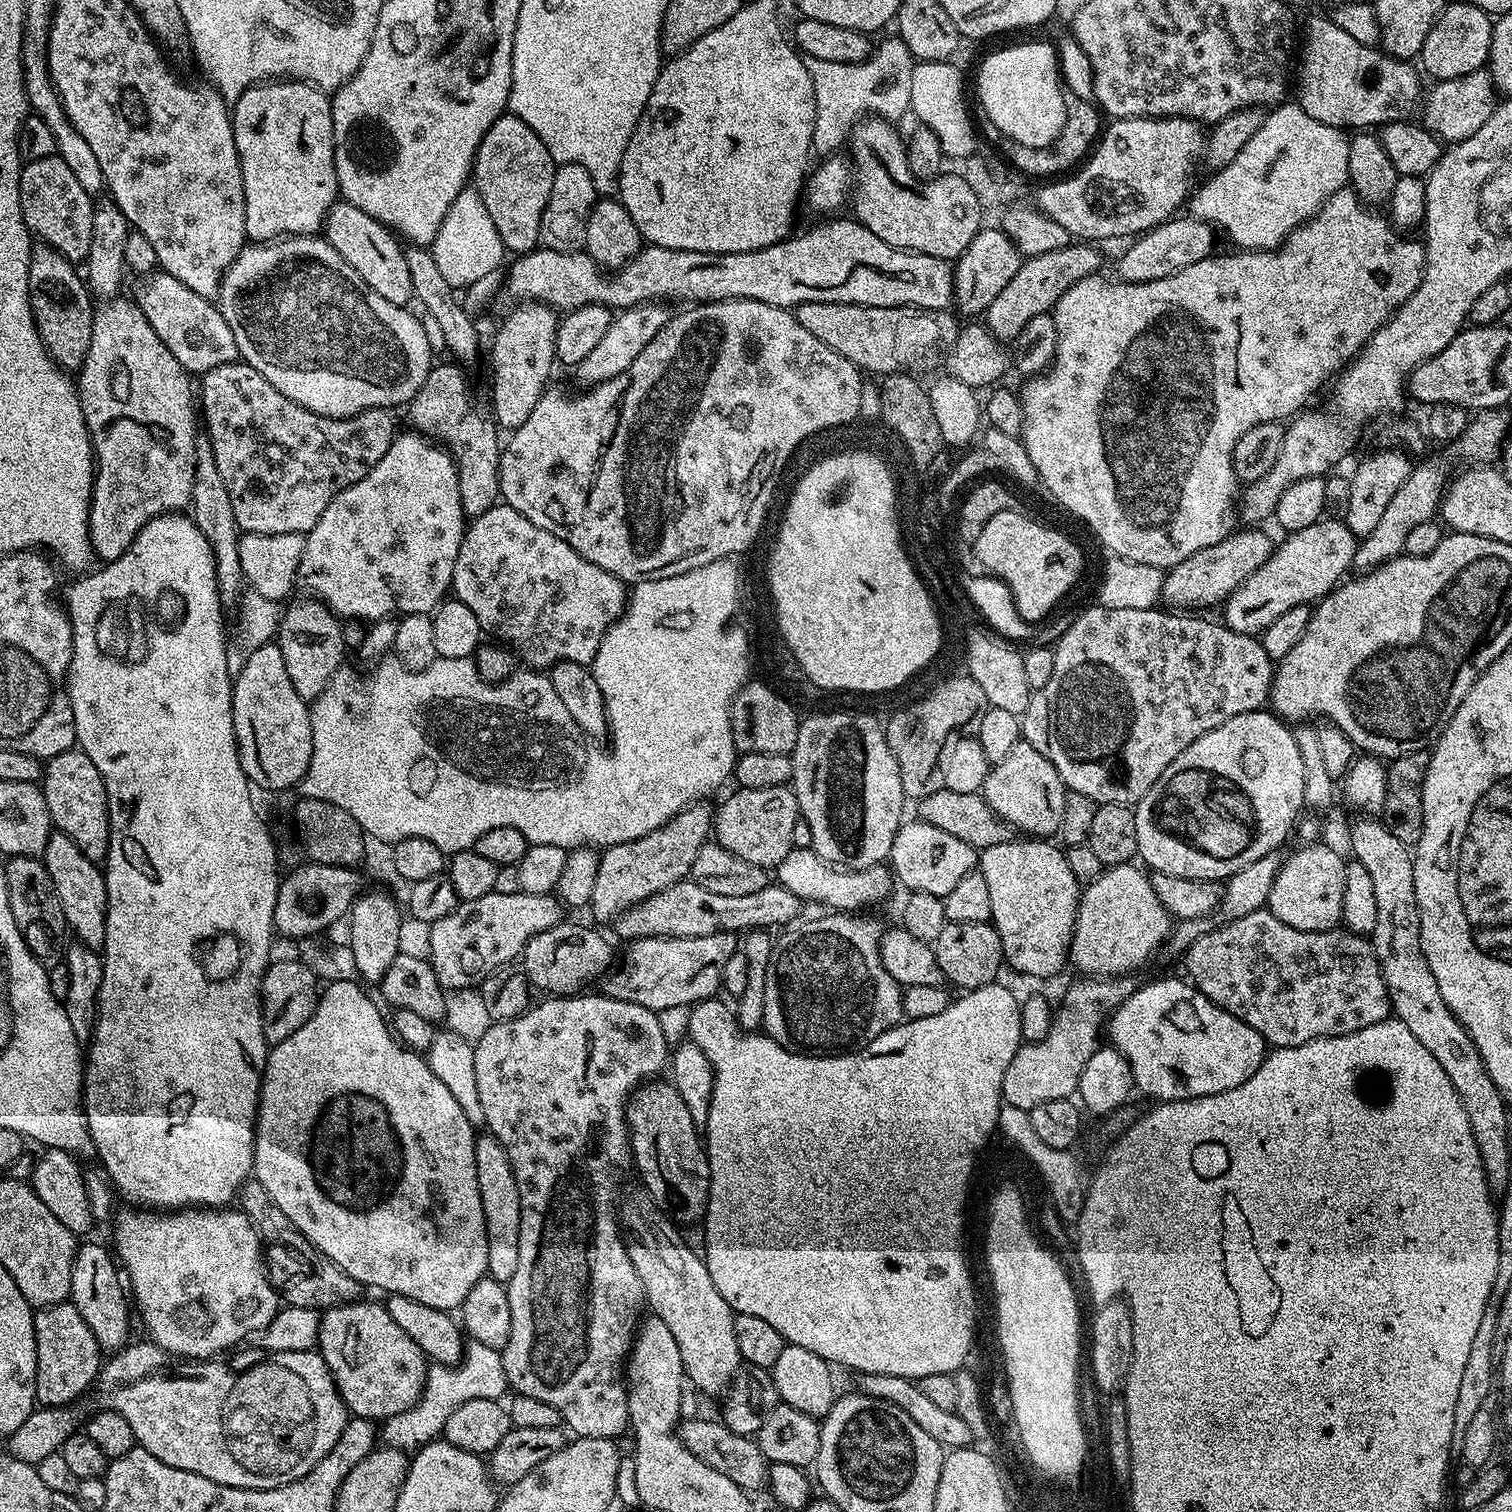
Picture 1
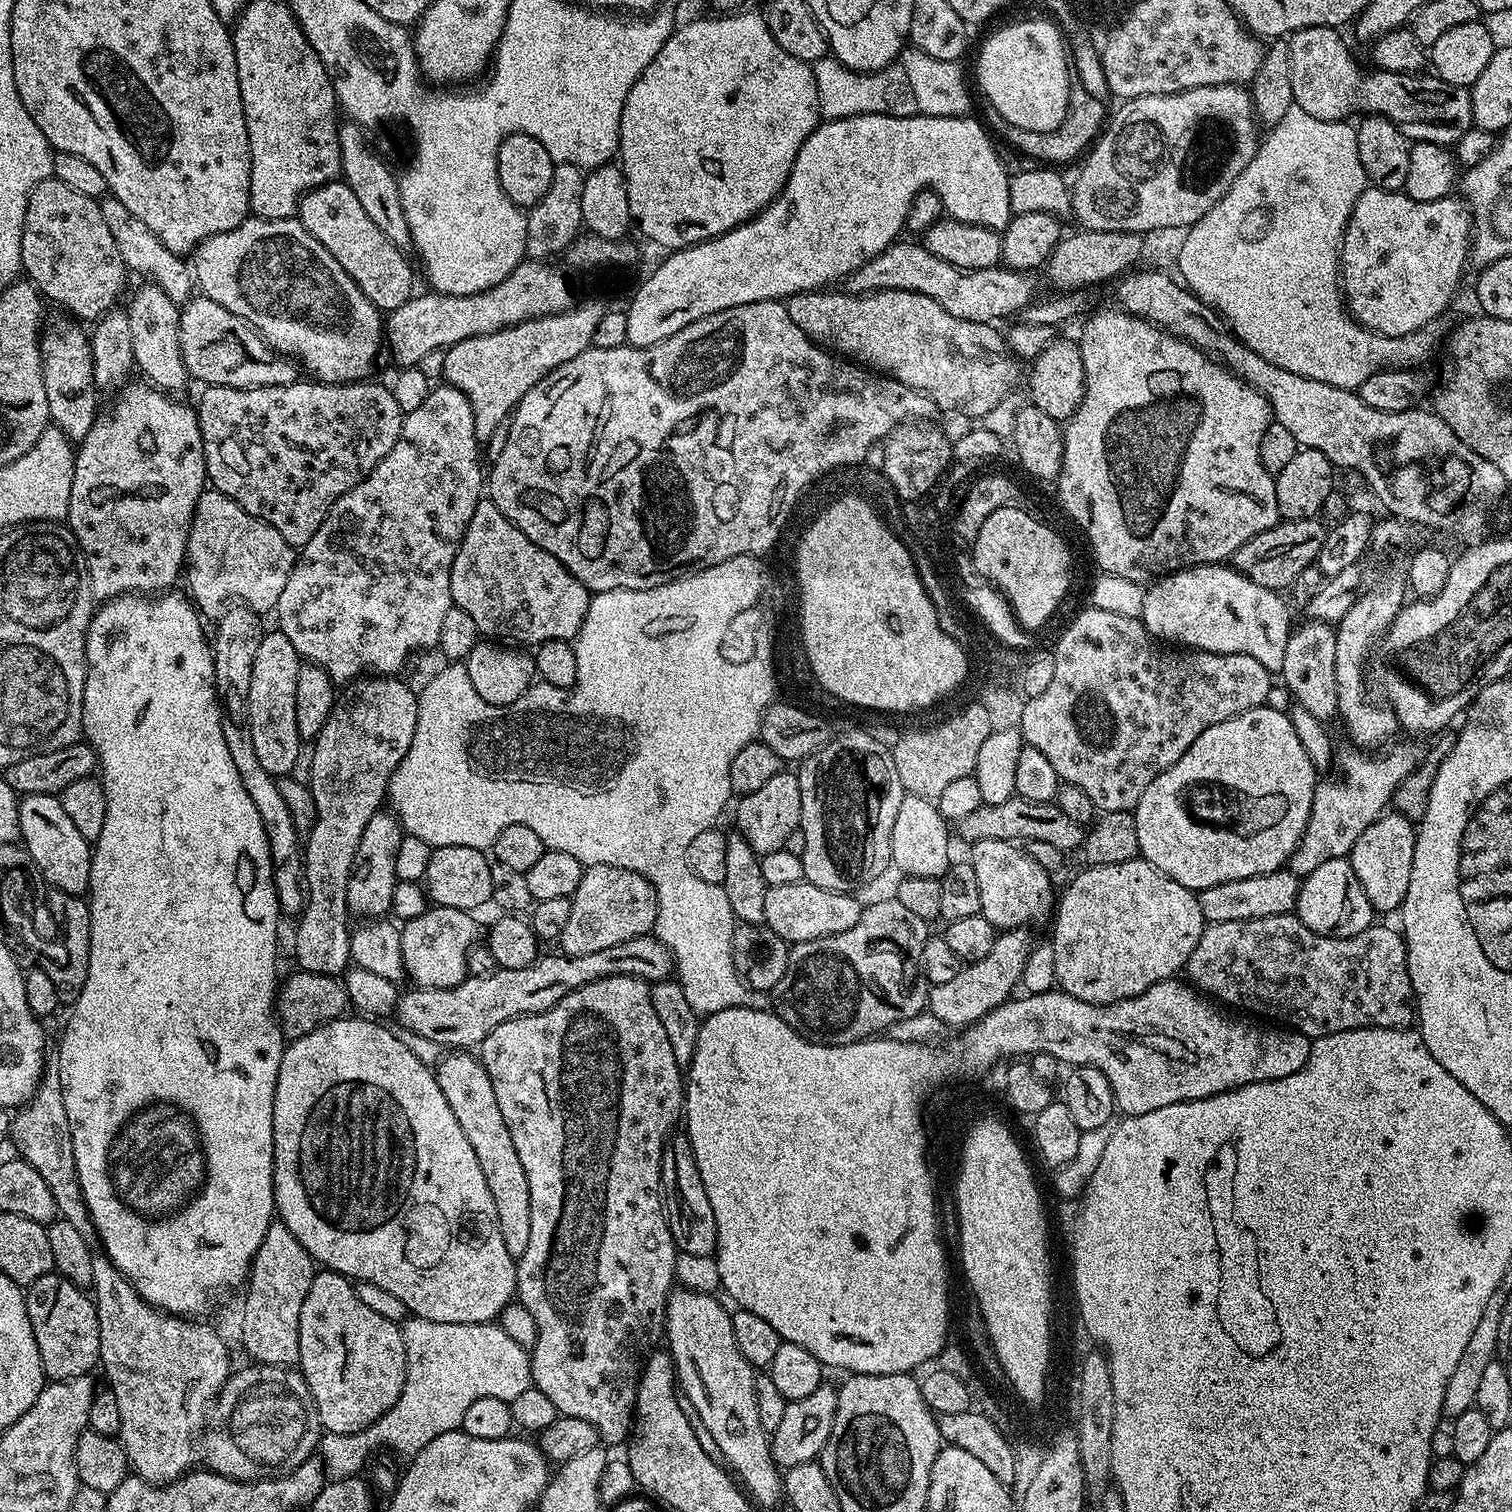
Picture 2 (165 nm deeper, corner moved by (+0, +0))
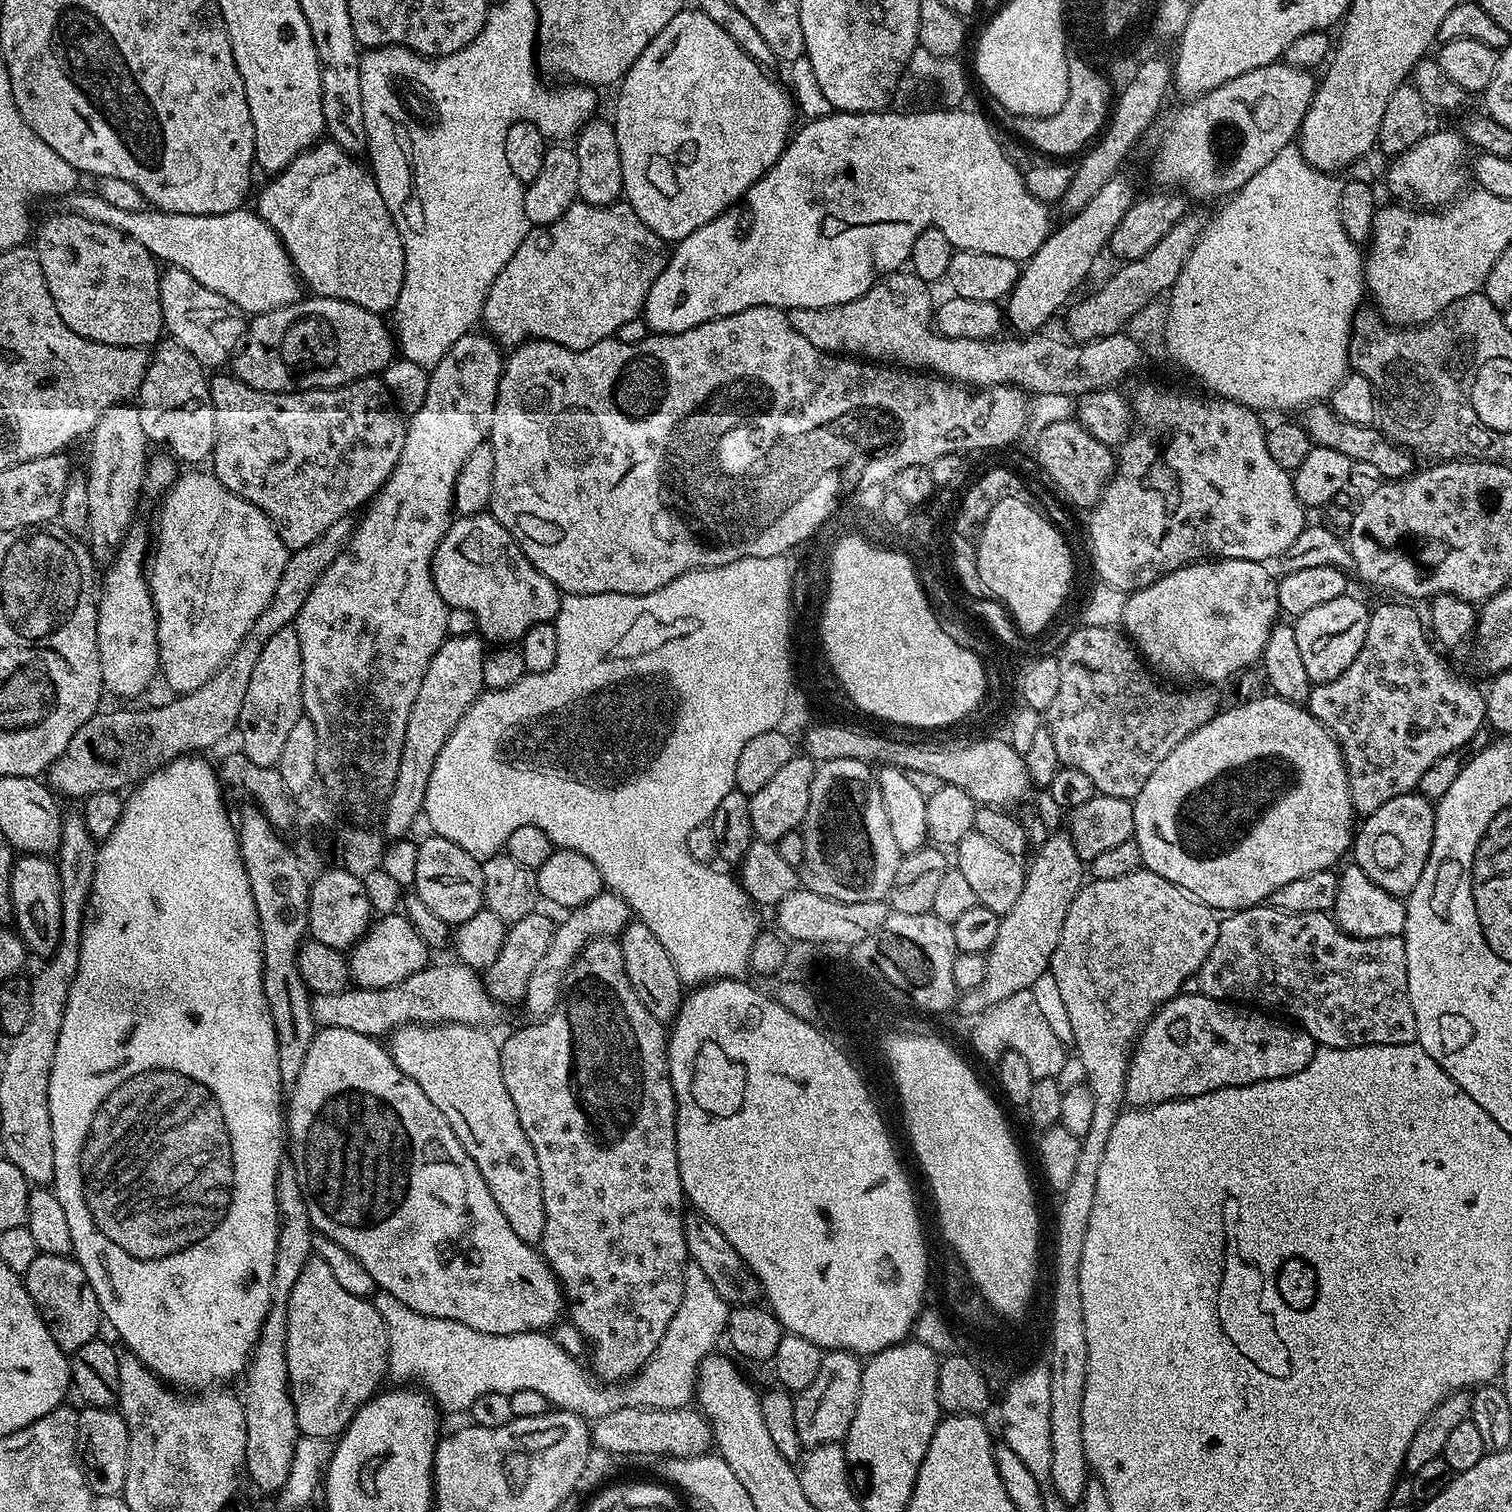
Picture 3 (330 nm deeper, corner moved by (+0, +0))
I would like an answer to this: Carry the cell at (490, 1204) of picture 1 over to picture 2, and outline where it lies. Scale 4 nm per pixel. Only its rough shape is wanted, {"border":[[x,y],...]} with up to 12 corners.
{"border":[[468,1050],[434,1071],[494,1197],[506,1250],[526,1254],[530,1182],[490,1074]]}

